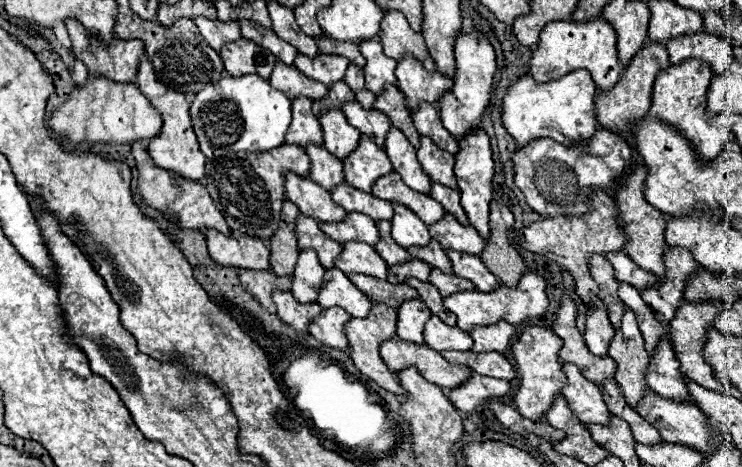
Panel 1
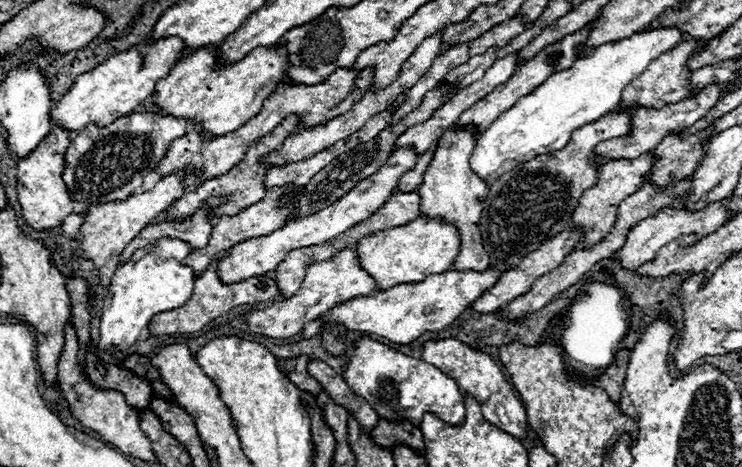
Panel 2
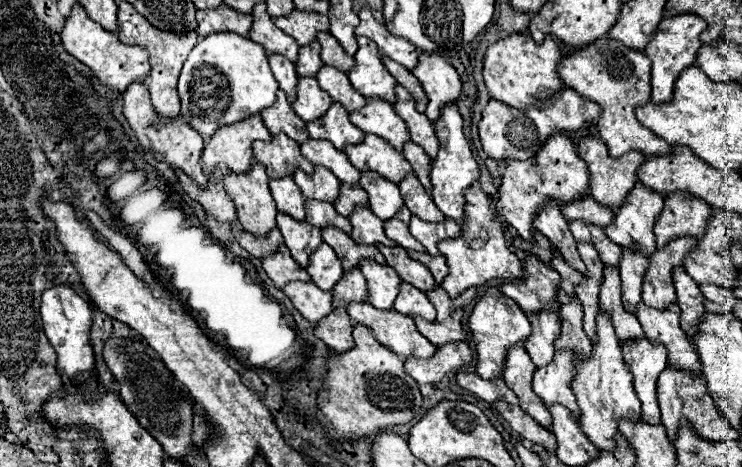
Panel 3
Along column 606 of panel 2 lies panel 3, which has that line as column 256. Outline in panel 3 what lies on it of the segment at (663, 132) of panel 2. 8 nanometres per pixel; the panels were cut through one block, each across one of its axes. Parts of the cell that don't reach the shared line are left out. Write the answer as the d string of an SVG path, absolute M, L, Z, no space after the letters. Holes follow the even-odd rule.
M282 132L272 136L270 142L256 140L252 144L252 152L254 160L266 166L270 178L292 176L296 168L302 168L306 164L304 156L300 154L300 146Z

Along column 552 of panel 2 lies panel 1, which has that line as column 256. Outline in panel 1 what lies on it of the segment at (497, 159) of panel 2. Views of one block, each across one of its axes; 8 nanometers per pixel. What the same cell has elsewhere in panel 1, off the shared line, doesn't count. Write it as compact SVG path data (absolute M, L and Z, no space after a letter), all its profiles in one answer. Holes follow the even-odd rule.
M224 72L220 82L204 86L204 90L194 96L190 120L206 158L218 158L232 152L266 152L284 144L284 134L292 118L290 106L290 98L272 88L268 80L256 74L230 76Z

